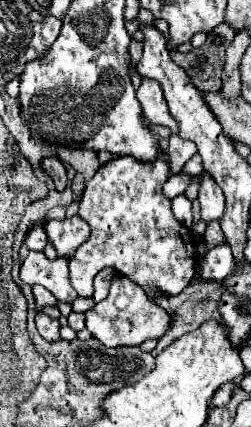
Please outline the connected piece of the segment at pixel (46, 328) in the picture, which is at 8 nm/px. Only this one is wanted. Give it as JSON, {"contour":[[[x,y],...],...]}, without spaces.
{"contour":[[[38,312],[38,314],[36,314],[36,328],[38,328],[38,334],[40,334],[44,340],[50,340],[50,342],[60,340],[60,334],[58,334],[60,324],[58,324],[56,318],[50,318],[50,316]]]}

